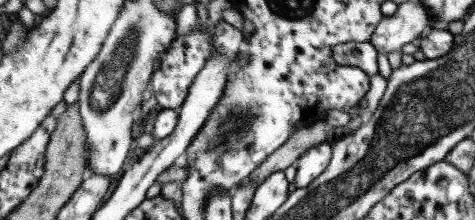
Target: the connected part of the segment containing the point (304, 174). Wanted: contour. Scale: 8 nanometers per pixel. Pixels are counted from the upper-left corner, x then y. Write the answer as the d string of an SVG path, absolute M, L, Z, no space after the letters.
M322 142L311 146L302 157L295 163L296 176L295 184L297 188L305 188L310 182L318 178L329 165L332 156L332 146L330 143Z

